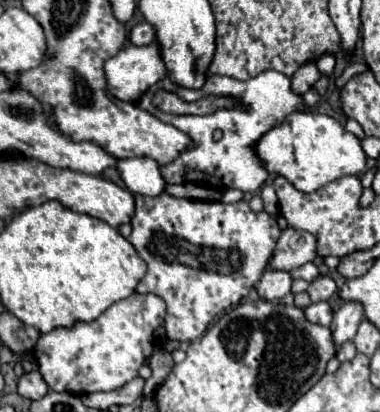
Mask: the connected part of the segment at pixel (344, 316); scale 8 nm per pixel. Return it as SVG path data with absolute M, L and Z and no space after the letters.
M344 303L332 319L330 331L332 331L332 339L336 345L342 345L346 341L352 341L356 335L356 329L360 325L360 321L364 319L364 309L360 303Z

